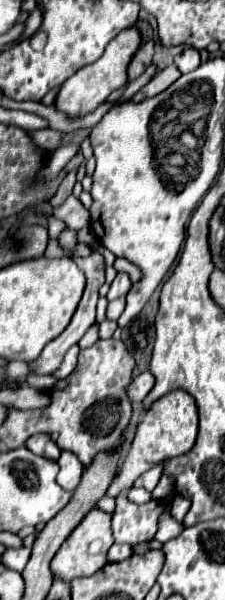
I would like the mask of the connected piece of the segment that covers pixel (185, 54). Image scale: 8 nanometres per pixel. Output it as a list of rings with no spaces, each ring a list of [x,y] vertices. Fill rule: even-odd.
[[[185,48],[179,56],[175,56],[175,66],[179,68],[181,74],[195,70],[199,64],[201,64],[201,54],[197,48]]]

